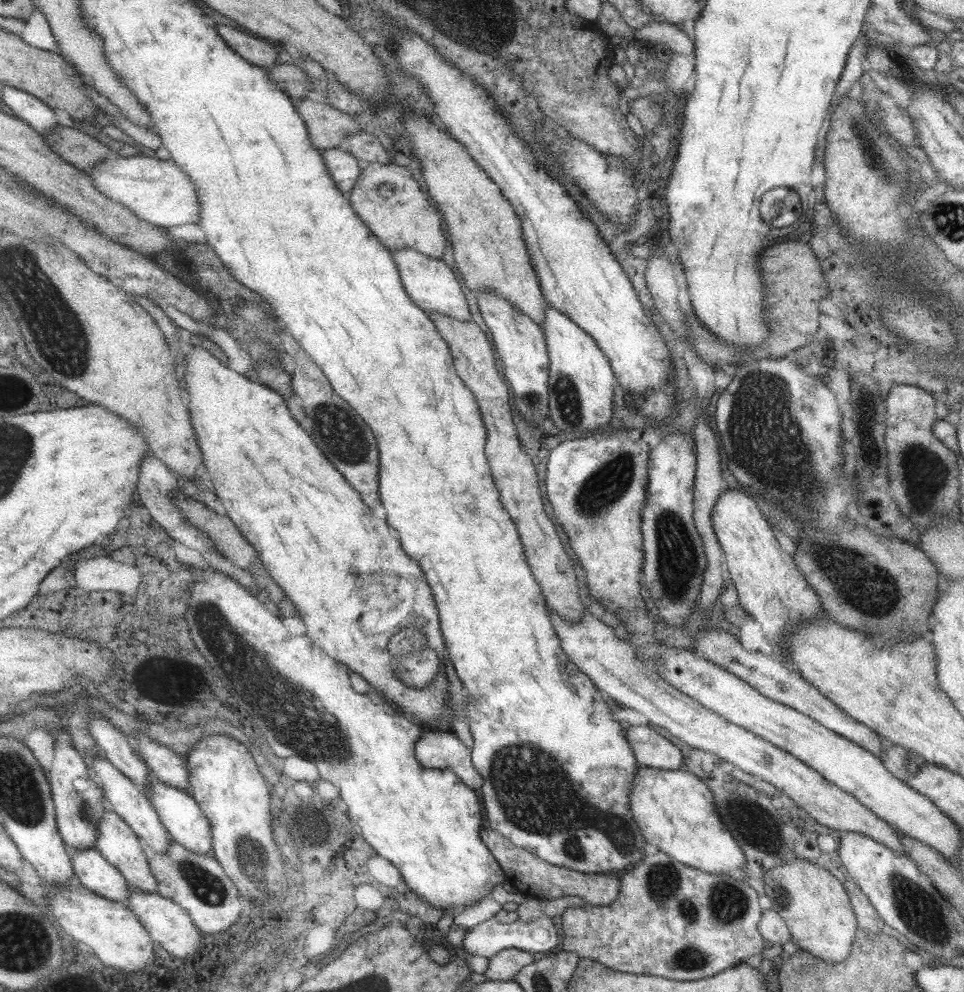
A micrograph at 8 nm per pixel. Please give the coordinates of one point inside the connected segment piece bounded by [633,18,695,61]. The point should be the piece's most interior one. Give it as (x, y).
(658, 31)

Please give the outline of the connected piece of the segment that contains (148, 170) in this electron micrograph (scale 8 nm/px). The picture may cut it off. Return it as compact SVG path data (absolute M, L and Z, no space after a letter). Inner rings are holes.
M154 154L123 155L117 159L105 160L105 164L89 169L87 173L105 196L131 208L141 220L149 224L171 228L180 224L199 225L202 221L198 186L173 161L161 160Z

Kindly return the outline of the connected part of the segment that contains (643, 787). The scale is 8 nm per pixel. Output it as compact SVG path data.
M638 767L628 799L633 820L646 842L677 862L707 874L737 875L744 867L745 855L719 820L713 794L694 774L679 769Z

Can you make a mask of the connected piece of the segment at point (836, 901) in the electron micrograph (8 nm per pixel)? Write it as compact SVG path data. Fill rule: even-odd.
M795 858L770 868L764 874L763 882L771 909L784 920L790 940L798 950L802 949L825 962L837 963L847 958L858 926L851 898L839 879L808 860Z

